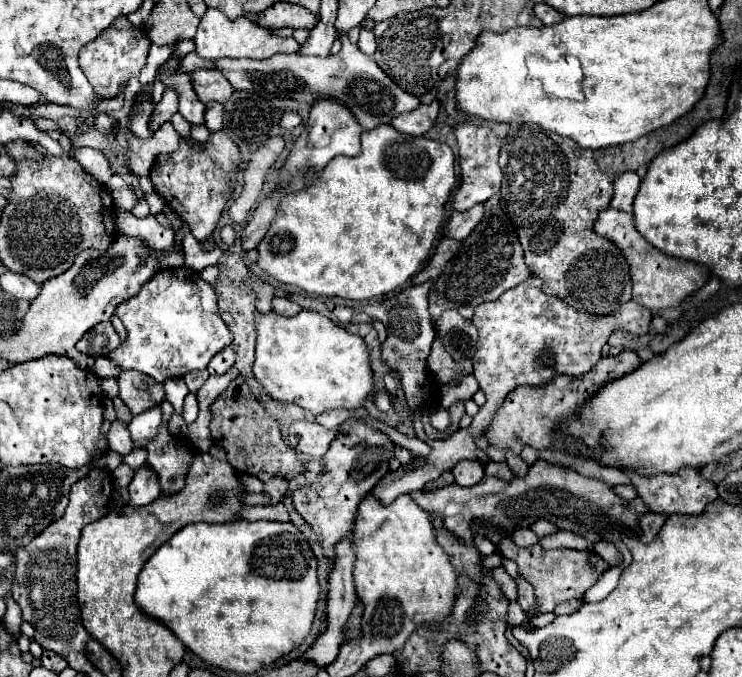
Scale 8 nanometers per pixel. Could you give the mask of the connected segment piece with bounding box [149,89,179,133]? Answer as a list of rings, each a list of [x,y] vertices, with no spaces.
[[[165,91],[163,93],[163,99],[161,99],[161,103],[157,103],[157,107],[155,107],[155,111],[153,111],[153,117],[151,117],[151,121],[149,121],[149,131],[151,133],[155,133],[163,123],[167,123],[169,119],[171,119],[171,115],[173,113],[177,113],[177,93],[175,91]]]

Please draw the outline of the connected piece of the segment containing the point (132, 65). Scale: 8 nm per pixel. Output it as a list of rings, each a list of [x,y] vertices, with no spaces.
[[[127,17],[115,19],[105,31],[99,33],[97,39],[87,43],[79,51],[79,67],[85,73],[85,77],[89,79],[95,95],[99,99],[119,97],[123,93],[121,87],[127,85],[127,81],[131,77],[137,77],[139,71],[143,69],[147,53],[149,53],[149,45],[151,45],[151,39],[149,39],[147,31],[131,25]]]

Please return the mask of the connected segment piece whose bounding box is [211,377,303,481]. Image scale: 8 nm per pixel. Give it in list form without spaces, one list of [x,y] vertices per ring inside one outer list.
[[[243,377],[231,381],[227,391],[211,405],[211,435],[217,445],[227,451],[227,457],[235,469],[247,471],[261,481],[269,481],[275,475],[283,479],[293,479],[303,473],[295,449],[287,447],[279,423],[261,407],[261,403],[251,395]]]

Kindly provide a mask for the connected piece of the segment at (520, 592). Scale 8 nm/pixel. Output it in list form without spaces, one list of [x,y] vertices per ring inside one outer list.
[[[521,575],[515,579],[515,583],[517,583],[517,601],[519,601],[521,609],[527,611],[527,609],[535,607],[535,593],[533,593],[531,583],[529,581],[523,581]]]

